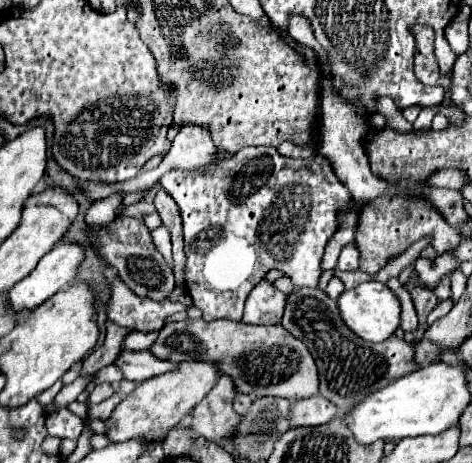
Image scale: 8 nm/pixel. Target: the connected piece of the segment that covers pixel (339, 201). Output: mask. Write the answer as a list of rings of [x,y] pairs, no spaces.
[[[257,146],[257,148],[243,148],[237,154],[227,154],[223,150],[219,150],[219,162],[225,162],[221,168],[217,168],[213,174],[207,176],[189,176],[189,170],[183,172],[169,172],[161,178],[161,186],[175,198],[179,210],[181,210],[181,218],[183,218],[183,230],[185,230],[185,252],[187,252],[187,272],[185,272],[185,282],[187,282],[187,290],[193,298],[193,304],[197,308],[201,308],[203,312],[203,320],[219,320],[219,318],[229,318],[229,320],[241,320],[243,316],[243,304],[245,298],[249,296],[249,292],[253,290],[255,282],[261,282],[265,278],[265,274],[271,268],[283,270],[285,274],[285,254],[287,254],[287,276],[291,276],[295,286],[307,286],[307,288],[317,288],[319,278],[321,278],[321,260],[323,260],[323,250],[327,246],[327,242],[333,238],[333,234],[339,230],[339,214],[347,212],[351,208],[351,192],[347,190],[347,186],[335,176],[333,166],[327,162],[325,156],[321,154],[313,154],[311,158],[305,160],[297,160],[295,158],[285,158],[277,152],[277,148],[273,146]]]

